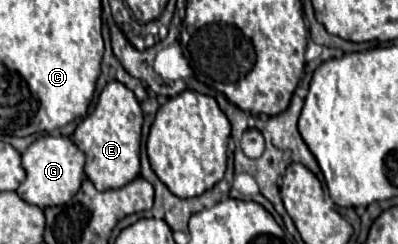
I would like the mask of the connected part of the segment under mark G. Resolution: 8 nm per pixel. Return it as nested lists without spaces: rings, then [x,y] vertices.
[[[51,134],[41,136],[23,152],[23,168],[27,176],[23,184],[17,188],[17,194],[27,204],[39,208],[67,204],[77,194],[81,182],[85,180],[83,166],[85,166],[85,154],[67,136],[51,136]]]

